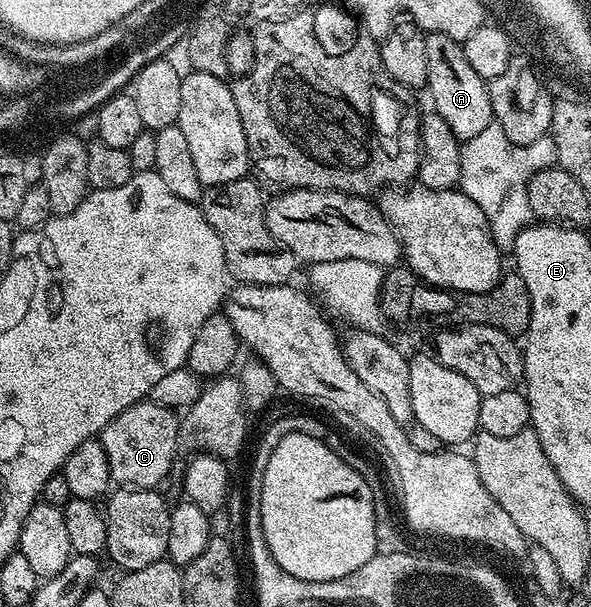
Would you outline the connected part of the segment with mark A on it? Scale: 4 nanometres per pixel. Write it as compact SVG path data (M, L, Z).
M428 32L425 38L425 58L429 61L426 95L431 95L430 107L441 114L455 137L461 142L481 134L494 121L493 92L488 81L477 74L465 58L462 43L440 32Z

